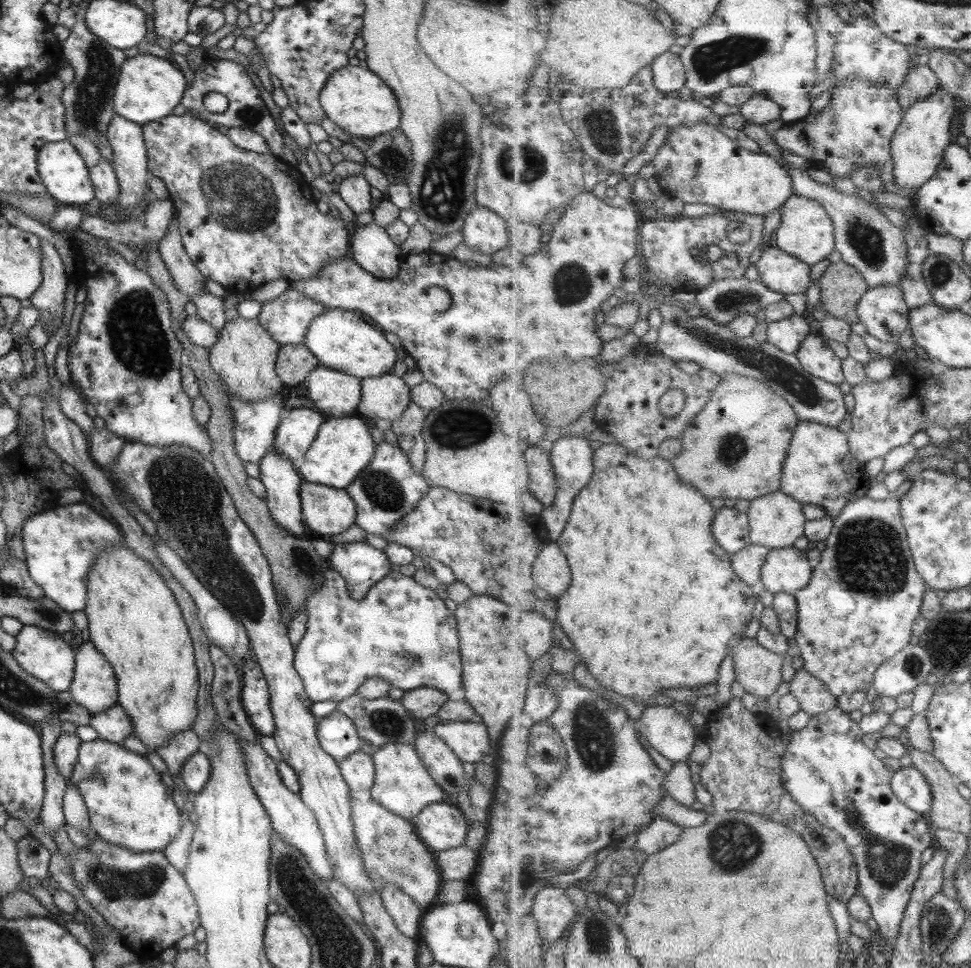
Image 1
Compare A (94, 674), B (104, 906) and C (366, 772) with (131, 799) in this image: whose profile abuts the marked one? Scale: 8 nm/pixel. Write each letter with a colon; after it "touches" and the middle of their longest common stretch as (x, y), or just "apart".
A: apart
B: touches (125, 848)
C: apart

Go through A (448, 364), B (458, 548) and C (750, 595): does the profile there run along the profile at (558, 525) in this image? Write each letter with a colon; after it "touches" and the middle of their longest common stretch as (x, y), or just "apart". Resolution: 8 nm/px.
A: apart
B: touches (546, 527)
C: touches (578, 494)

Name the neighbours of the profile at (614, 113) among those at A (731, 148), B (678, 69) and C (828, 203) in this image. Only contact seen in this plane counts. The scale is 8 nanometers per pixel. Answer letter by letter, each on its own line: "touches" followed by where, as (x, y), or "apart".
A: touches (720, 131)
B: touches (655, 82)
C: touches (753, 139)

